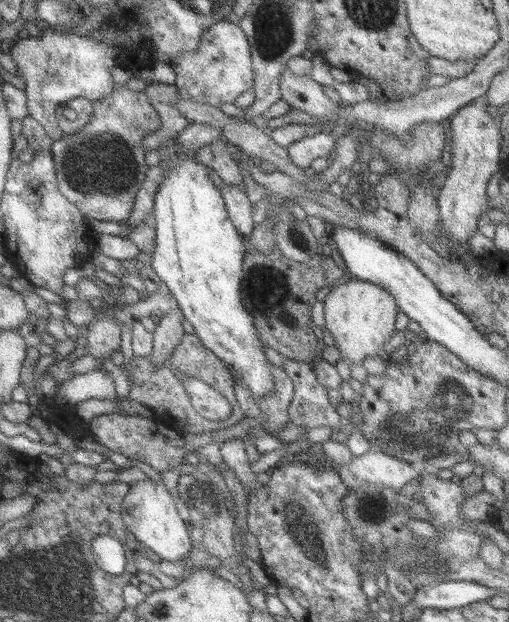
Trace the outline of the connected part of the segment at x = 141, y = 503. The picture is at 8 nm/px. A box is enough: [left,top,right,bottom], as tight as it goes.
[120,477,195,563]

